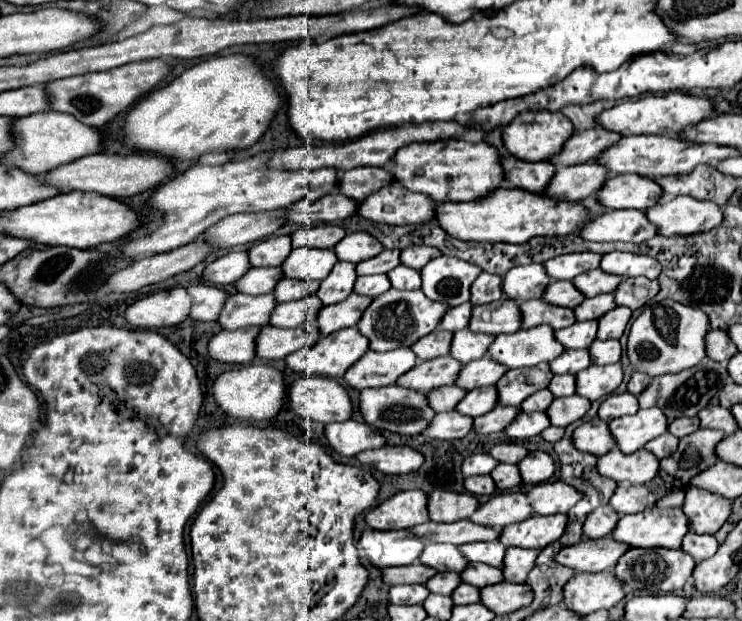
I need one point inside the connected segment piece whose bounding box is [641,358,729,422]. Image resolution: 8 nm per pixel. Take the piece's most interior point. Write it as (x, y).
(683, 394)

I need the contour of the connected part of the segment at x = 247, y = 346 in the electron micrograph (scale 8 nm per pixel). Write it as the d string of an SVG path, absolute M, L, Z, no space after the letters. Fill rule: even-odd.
M247 326L239 330L221 330L209 340L209 356L225 364L249 364L255 358L255 336L261 328Z

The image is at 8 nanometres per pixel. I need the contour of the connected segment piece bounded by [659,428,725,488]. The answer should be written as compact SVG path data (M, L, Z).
M699 428L697 432L683 436L673 456L659 462L659 476L669 488L687 488L695 474L717 462L715 446L723 438L723 432L709 428Z

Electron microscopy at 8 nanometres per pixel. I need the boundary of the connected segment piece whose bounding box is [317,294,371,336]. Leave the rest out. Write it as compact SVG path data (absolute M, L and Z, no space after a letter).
M351 294L349 298L345 298L343 302L331 304L331 306L323 306L317 314L317 328L321 336L327 336L335 330L341 328L349 328L355 326L357 320L361 318L363 310L371 304L369 296L357 296Z

